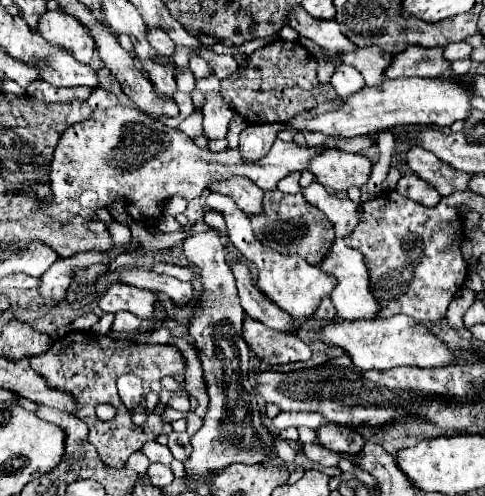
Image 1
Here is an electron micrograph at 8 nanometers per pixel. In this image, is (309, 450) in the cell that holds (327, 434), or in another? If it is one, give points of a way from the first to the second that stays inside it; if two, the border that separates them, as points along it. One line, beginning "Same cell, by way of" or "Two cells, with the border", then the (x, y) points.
Two cells, with the border (318, 444), (322, 444), (322, 447), (330, 449), (330, 451), (335, 451), (336, 453), (343, 453), (347, 456)

